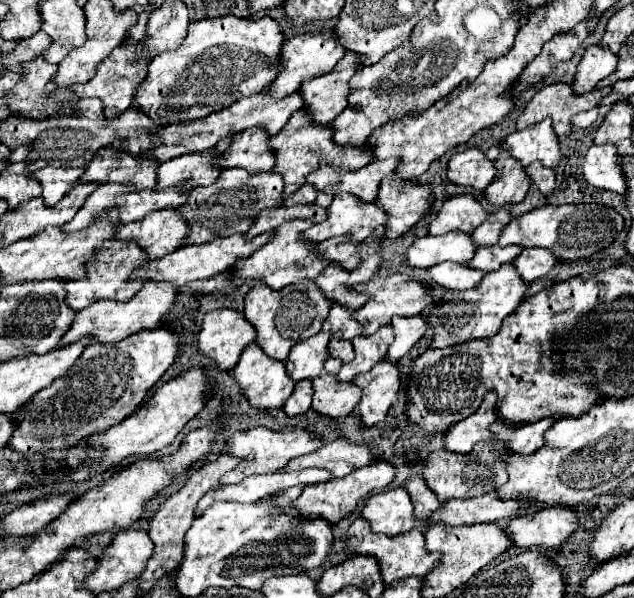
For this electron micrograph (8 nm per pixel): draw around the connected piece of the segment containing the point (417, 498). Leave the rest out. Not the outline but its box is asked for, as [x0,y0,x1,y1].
[405,476,441,526]

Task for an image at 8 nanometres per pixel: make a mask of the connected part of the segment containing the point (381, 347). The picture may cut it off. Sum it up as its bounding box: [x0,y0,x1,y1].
[337,324,393,382]

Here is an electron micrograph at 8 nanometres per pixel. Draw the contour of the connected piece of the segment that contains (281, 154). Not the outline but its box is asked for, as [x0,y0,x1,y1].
[271,108,375,196]

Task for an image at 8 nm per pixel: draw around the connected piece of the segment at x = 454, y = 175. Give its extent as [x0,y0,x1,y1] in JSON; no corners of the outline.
[447,148,495,190]

